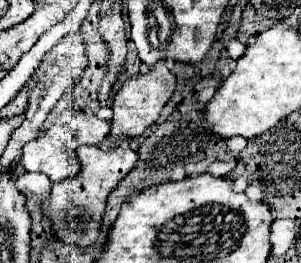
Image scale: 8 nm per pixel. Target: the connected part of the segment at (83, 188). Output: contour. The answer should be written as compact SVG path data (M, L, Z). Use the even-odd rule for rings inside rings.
M129 141L119 143L117 147L103 151L93 145L83 145L77 151L81 161L81 171L73 179L55 183L49 197L49 221L51 231L57 239L67 245L89 247L95 245L101 235L101 221L107 205L109 193L119 185L119 181L135 167L137 153L129 147Z

